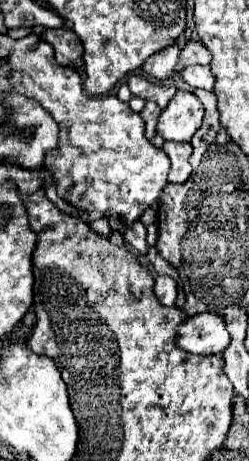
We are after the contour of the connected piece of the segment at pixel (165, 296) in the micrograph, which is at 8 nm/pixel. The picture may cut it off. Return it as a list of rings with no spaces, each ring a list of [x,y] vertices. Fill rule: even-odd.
[[[156,277],[154,293],[162,305],[174,305],[176,301],[176,283],[170,277]]]

